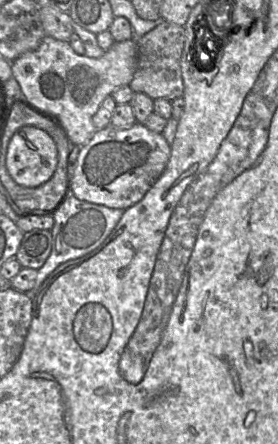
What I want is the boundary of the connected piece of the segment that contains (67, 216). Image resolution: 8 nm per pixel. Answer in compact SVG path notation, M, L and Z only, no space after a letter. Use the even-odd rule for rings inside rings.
M70 194L62 206L52 216L52 249L44 265L37 270L37 277L33 288L38 288L45 278L60 264L82 257L97 249L111 234L121 219L125 210L110 208L101 204L94 204L79 200Z

